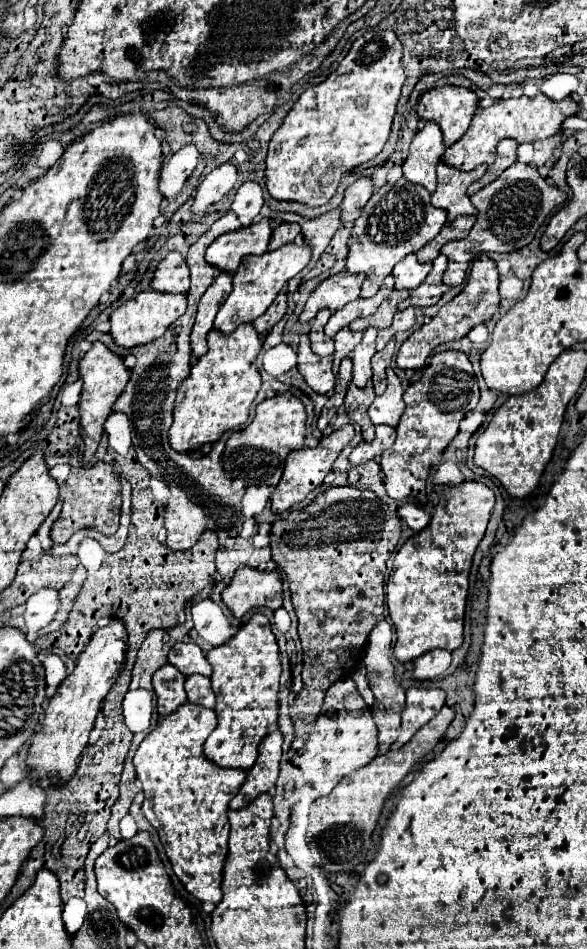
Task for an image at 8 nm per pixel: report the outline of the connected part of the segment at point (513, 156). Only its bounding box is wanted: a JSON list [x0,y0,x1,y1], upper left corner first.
[467,138,519,196]

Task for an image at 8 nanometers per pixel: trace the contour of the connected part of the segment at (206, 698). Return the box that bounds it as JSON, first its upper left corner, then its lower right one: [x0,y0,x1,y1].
[185,674,215,708]

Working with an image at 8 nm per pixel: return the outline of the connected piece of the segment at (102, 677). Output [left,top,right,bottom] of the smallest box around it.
[27,618,127,782]

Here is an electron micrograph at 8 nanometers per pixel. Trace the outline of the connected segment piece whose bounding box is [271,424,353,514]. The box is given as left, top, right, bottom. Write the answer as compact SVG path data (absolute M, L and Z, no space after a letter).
M345 424L343 428L335 430L331 436L323 438L317 448L301 448L301 450L289 452L289 456L287 456L287 460L285 460L283 478L281 478L281 482L277 484L275 492L271 494L271 510L273 510L275 514L277 514L277 512L287 512L287 510L291 510L295 504L303 502L311 490L315 490L317 486L321 486L321 484L323 484L323 478L331 472L331 466L333 466L333 462L337 460L339 452L351 442L351 438L353 438L353 426L351 426L351 424Z

